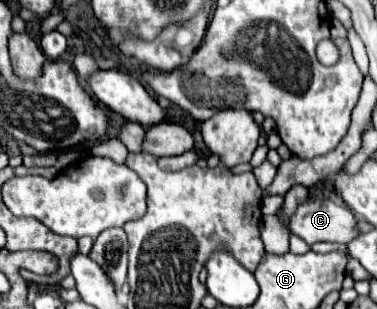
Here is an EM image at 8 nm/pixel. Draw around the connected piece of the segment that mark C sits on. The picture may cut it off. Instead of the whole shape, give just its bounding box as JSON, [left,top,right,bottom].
[288,196,360,244]

